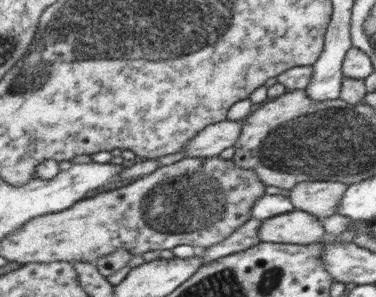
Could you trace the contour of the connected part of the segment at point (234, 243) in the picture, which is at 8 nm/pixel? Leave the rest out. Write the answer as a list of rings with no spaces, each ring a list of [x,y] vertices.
[[[251,217],[232,236],[225,238],[216,245],[199,249],[198,254],[205,260],[206,265],[209,262],[215,262],[217,258],[247,250],[260,243],[259,225],[261,223],[261,220]]]

